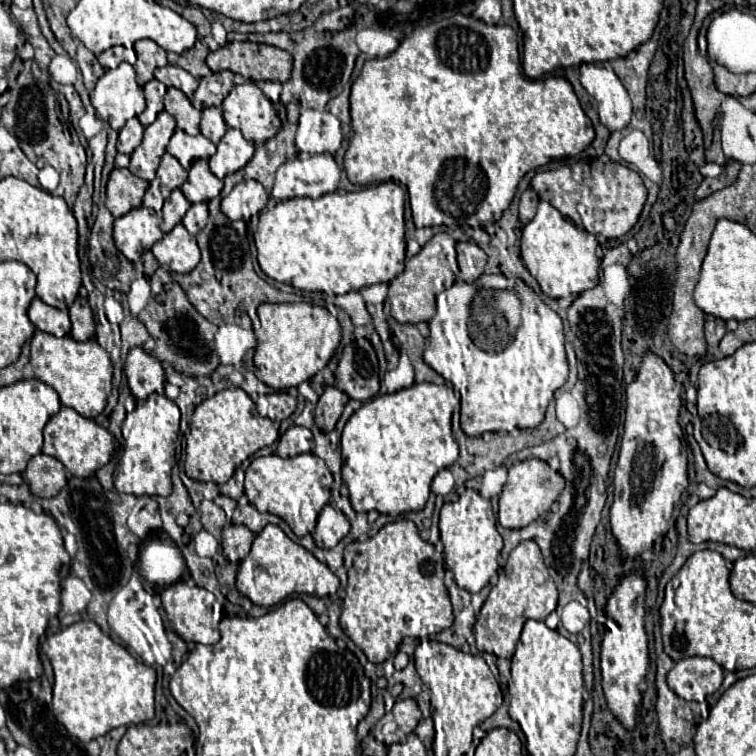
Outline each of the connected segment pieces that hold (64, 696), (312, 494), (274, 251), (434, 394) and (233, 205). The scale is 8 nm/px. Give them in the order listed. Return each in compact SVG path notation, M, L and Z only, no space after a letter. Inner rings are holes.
M78 621L50 635L42 651L54 669L54 715L80 741L92 741L114 727L146 723L154 717L156 671L114 643L94 621Z
M302 453L290 459L278 455L256 457L246 469L246 497L262 513L282 517L290 529L302 537L312 533L320 509L330 501L330 487L326 485L326 463L314 453Z
M386 181L370 185L360 191L326 193L318 199L286 199L274 209L260 215L258 229L254 233L258 249L258 263L262 271L296 289L322 291L326 295L344 295L348 291L360 291L374 283L390 283L404 269L404 191L398 183Z
M414 383L412 387L396 393L378 395L366 401L344 425L340 439L342 455L342 481L348 487L348 497L356 513L378 511L386 515L400 515L406 511L424 509L430 495L430 483L440 469L450 467L459 457L459 445L454 438L450 419L460 400L447 385Z
M254 179L240 181L228 197L222 199L222 209L230 221L244 220L248 222L257 215L268 203L268 191Z

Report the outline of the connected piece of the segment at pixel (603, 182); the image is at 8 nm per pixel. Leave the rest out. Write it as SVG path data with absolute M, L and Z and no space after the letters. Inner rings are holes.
M608 157L590 159L584 163L584 167L582 161L578 161L554 171L540 171L532 177L530 185L540 199L552 203L578 227L594 235L604 235L608 239L622 237L636 225L648 193L636 171L626 165L614 163Z

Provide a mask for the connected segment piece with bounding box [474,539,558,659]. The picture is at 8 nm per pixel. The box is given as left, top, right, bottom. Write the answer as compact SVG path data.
M528 539L520 543L512 553L508 555L506 565L498 573L498 581L492 587L488 599L484 601L476 623L474 623L474 637L478 651L492 653L496 657L510 659L514 655L514 647L520 639L520 631L528 619L544 621L558 603L558 589L548 575L548 569L542 561L540 547L536 541Z

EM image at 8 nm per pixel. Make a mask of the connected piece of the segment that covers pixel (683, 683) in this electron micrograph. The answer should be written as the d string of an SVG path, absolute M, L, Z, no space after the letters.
M686 657L678 661L668 673L672 691L688 701L704 701L720 689L724 669L708 657Z

